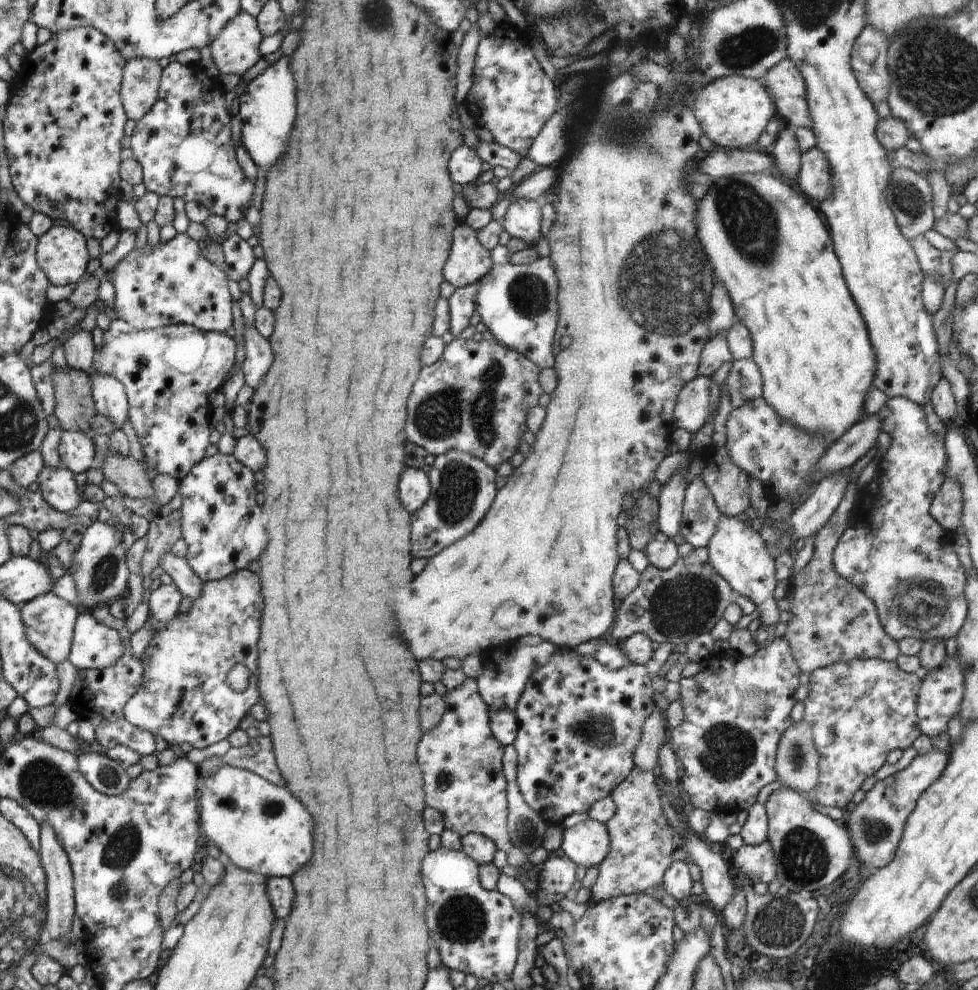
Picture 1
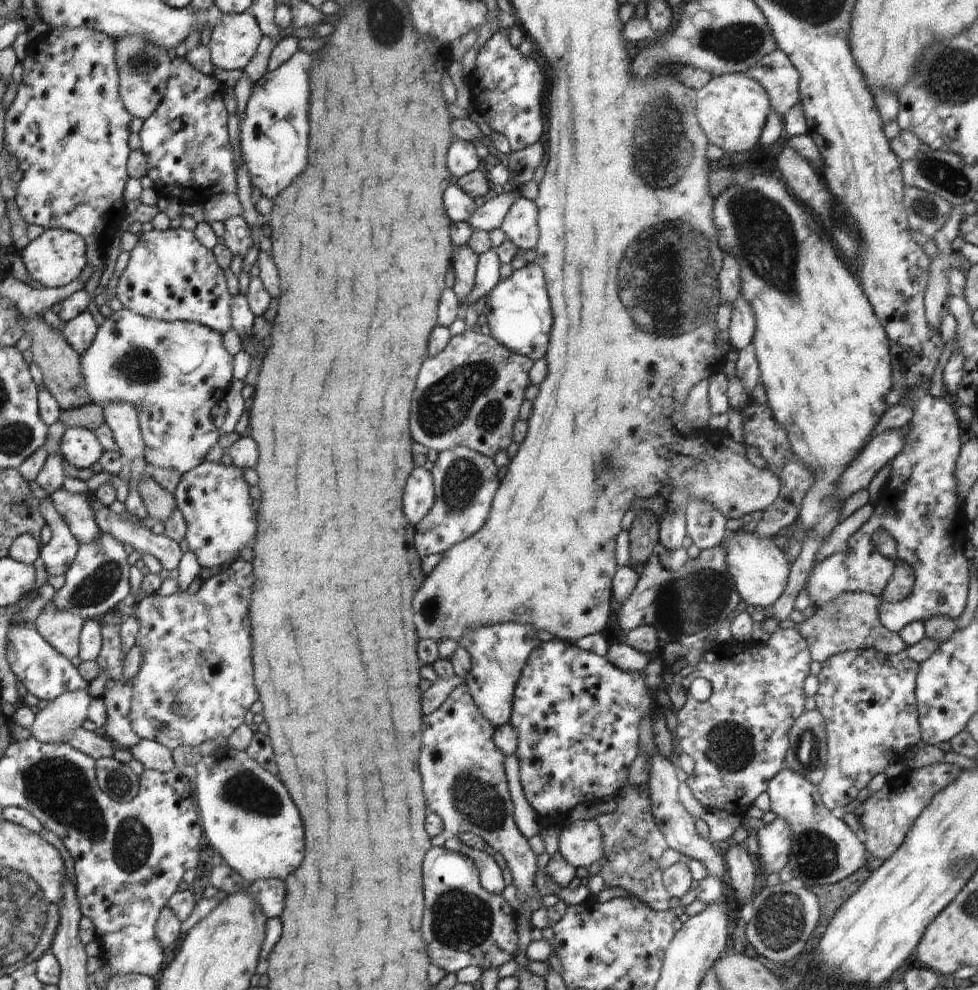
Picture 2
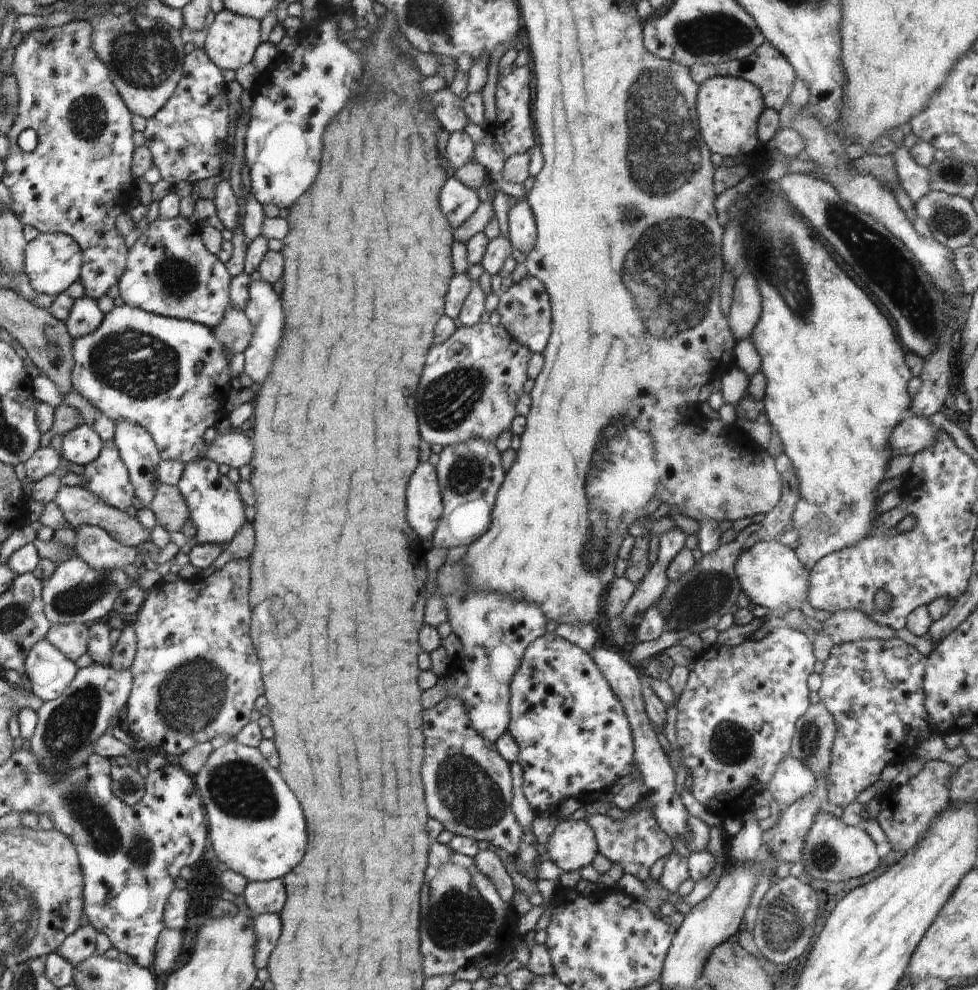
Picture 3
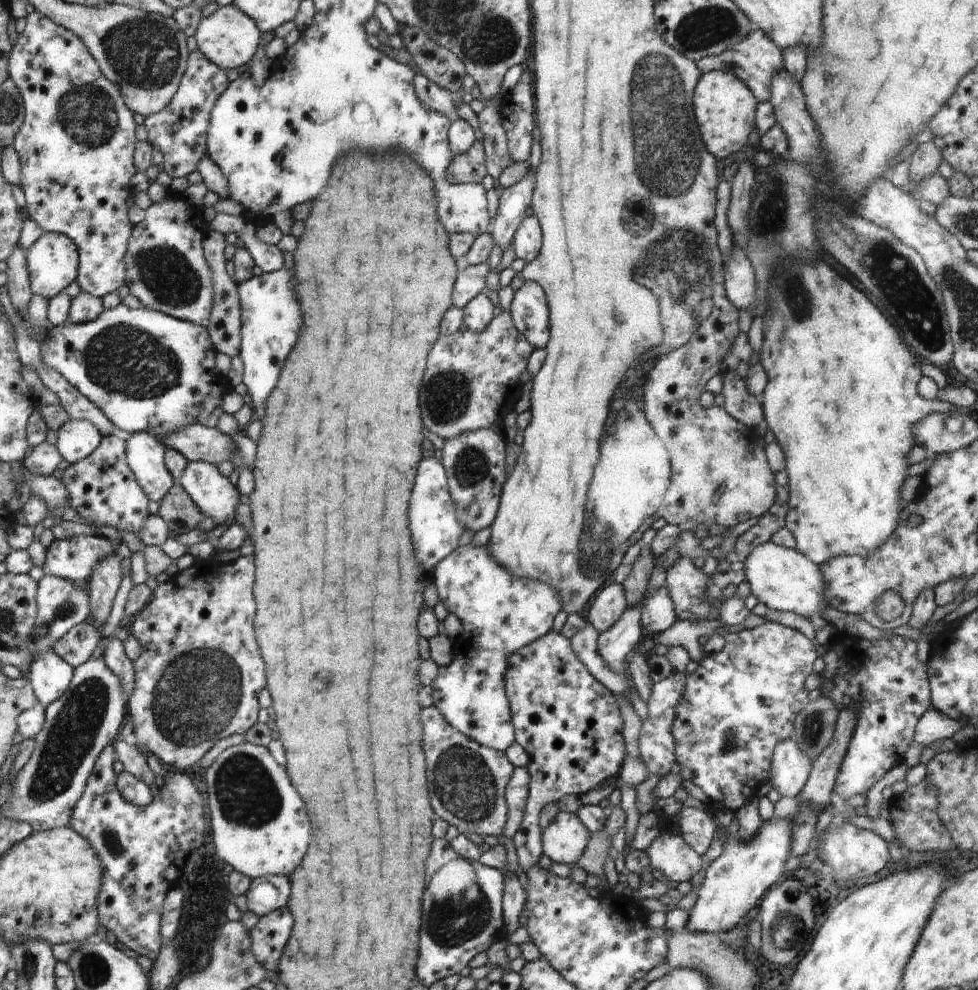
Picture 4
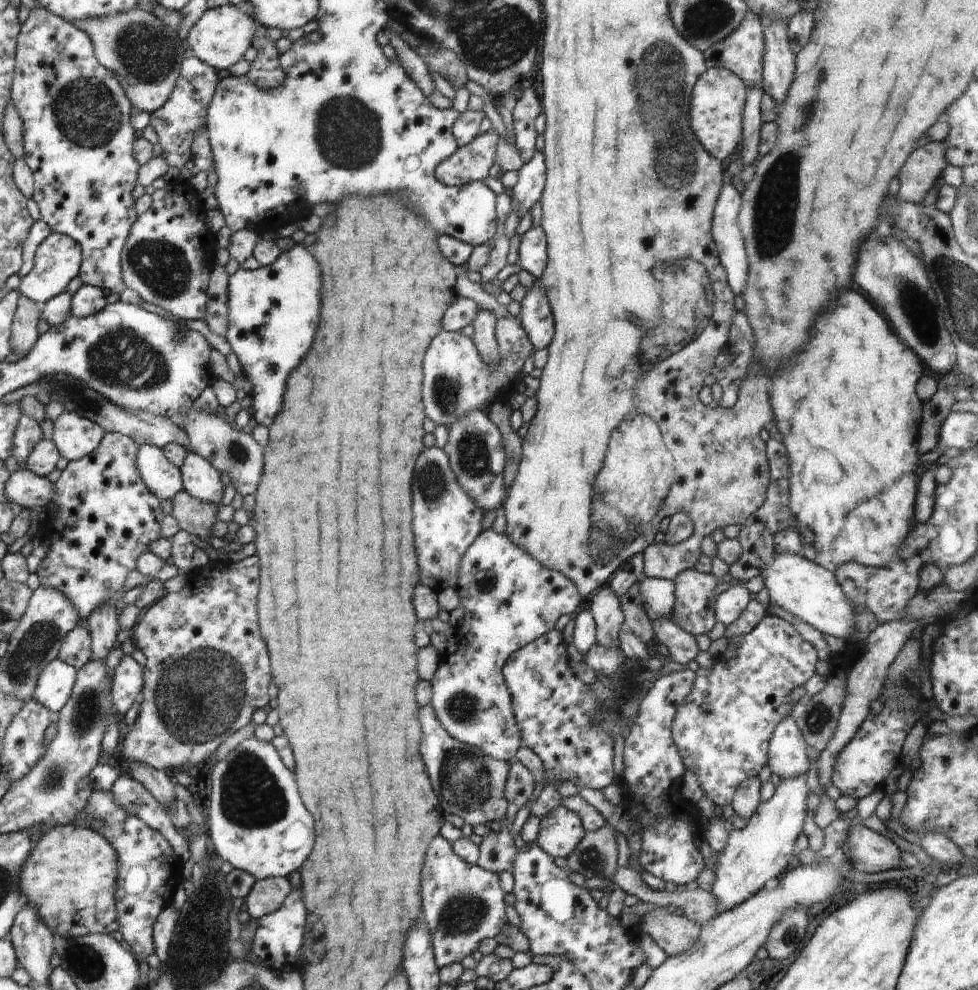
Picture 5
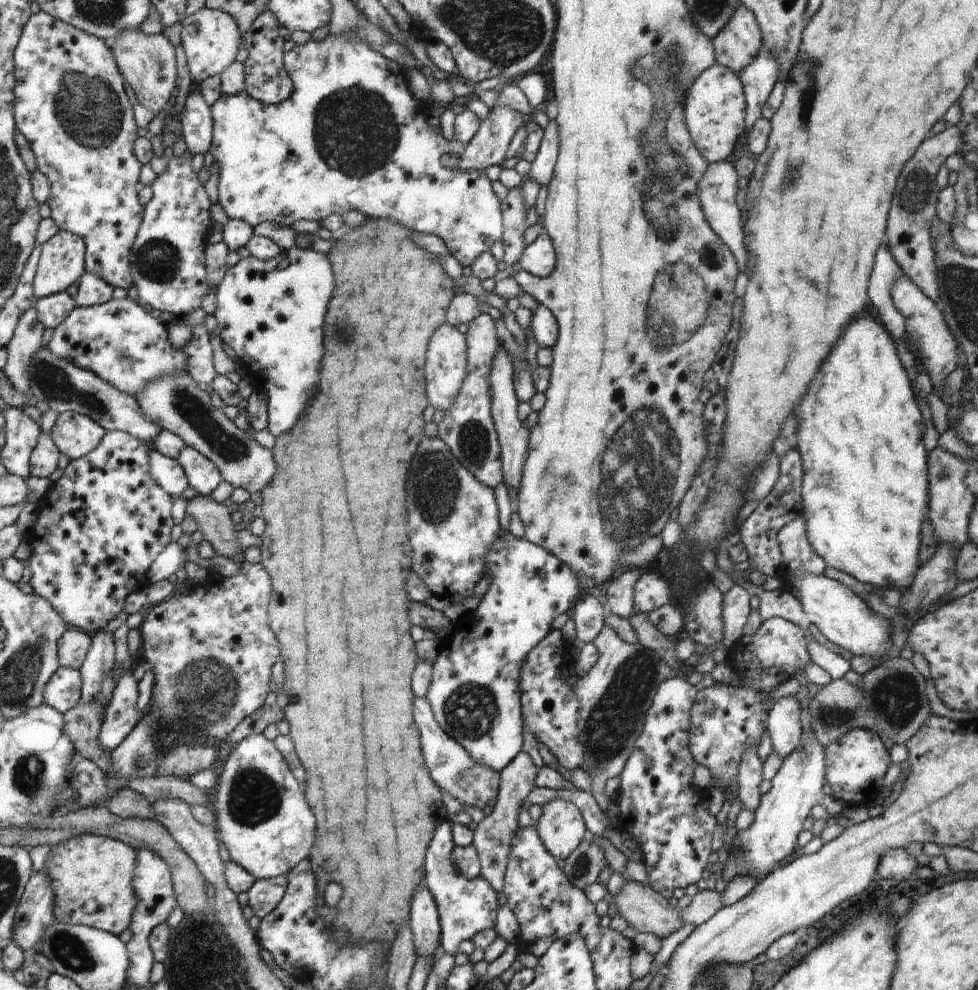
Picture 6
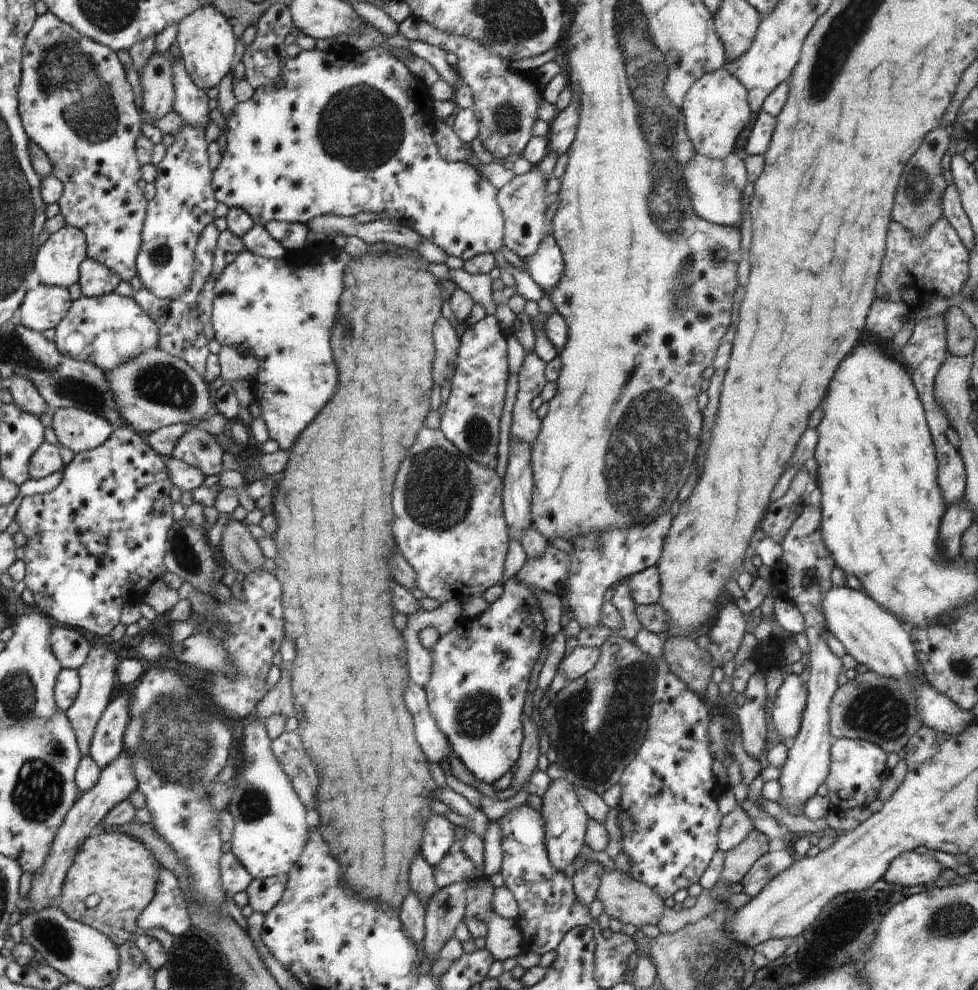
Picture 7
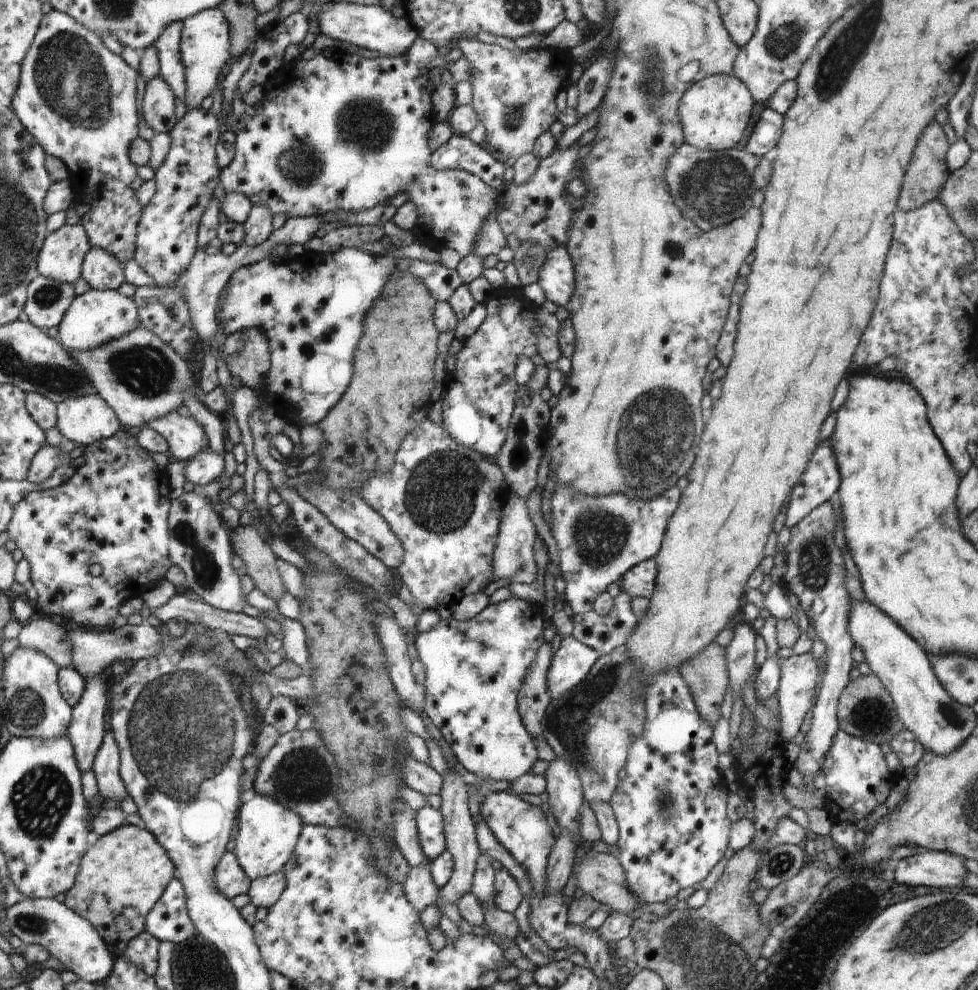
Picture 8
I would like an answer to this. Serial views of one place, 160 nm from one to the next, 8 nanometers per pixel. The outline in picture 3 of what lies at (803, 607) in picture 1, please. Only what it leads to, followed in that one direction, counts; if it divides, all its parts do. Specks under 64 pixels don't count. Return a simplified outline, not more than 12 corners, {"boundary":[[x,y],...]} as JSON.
{"boundary":[[840,610],[822,622],[814,657],[825,662],[842,642],[889,640],[878,626],[861,610]]}

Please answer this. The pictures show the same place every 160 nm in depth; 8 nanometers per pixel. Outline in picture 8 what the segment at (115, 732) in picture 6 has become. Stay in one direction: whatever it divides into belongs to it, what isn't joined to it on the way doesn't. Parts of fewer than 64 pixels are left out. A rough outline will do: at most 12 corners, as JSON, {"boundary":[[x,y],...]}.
{"boundary":[[109,729],[91,769],[100,796],[119,807],[127,792],[121,752]]}

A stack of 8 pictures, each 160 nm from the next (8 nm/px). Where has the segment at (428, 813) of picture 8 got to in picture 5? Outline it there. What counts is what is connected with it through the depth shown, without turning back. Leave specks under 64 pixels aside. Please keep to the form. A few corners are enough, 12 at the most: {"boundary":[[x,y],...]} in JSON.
{"boundary":[[442,836],[422,896],[435,963],[472,956],[508,924],[498,873]]}

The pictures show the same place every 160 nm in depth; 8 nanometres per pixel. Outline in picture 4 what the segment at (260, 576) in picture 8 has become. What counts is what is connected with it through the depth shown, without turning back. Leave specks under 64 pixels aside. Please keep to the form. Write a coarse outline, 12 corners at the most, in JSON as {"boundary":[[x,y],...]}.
{"boundary":[[176,482],[157,516],[171,532],[197,528],[205,515]]}

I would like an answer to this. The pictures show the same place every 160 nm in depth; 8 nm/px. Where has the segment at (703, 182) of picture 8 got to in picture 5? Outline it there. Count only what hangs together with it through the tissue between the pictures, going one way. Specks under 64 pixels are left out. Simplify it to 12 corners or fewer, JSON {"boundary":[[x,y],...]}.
{"boundary":[[723,184],[711,231],[735,296],[749,273],[741,194]]}

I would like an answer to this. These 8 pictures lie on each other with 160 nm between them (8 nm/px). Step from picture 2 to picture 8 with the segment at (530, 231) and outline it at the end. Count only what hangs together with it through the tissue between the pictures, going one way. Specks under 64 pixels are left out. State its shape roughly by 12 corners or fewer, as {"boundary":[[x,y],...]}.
{"boundary":[[566,247],[549,249],[537,278],[544,296],[566,306],[575,292]]}

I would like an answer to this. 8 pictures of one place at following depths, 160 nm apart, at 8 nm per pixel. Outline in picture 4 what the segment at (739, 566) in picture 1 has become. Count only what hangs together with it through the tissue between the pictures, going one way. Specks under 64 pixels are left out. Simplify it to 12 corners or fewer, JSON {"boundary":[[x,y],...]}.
{"boundary":[[756,546],[744,575],[758,603],[805,618],[828,608],[820,565]]}

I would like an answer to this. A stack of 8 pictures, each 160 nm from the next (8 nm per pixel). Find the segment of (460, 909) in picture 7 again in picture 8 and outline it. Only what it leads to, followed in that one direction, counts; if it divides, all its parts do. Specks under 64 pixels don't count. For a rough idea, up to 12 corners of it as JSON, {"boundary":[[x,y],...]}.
{"boundary":[[442,777],[446,851],[453,871],[440,889],[444,902],[457,904],[471,892],[479,851],[467,785]]}

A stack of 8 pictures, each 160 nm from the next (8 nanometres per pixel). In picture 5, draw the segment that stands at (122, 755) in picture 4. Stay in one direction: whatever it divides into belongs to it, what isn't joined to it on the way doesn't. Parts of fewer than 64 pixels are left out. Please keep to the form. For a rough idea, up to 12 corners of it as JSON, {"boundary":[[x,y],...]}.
{"boundary":[[126,762],[129,774],[167,810],[176,801],[163,770]]}

